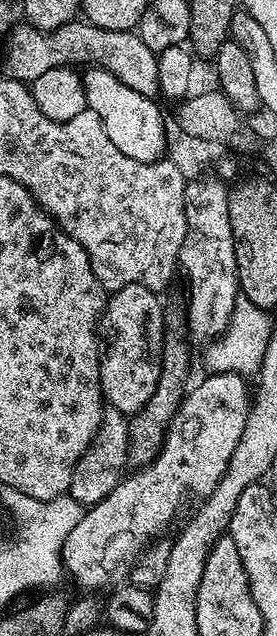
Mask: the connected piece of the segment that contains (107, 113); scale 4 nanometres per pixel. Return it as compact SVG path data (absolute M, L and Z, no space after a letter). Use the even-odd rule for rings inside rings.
M93 66L88 71L83 76L87 108L99 114L103 130L107 130L107 138L111 138L127 158L135 158L135 162L149 164L152 160L162 159L166 155L165 120L157 109L158 101L131 90L105 68Z

